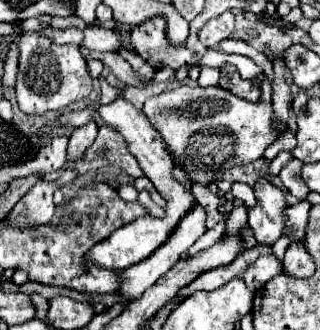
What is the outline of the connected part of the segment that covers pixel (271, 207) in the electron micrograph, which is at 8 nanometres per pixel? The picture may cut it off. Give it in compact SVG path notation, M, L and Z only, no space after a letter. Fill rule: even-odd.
M261 177L253 185L253 193L257 203L253 207L247 207L249 215L249 227L253 229L257 243L273 245L285 229L287 221L287 193L273 185L267 177Z

